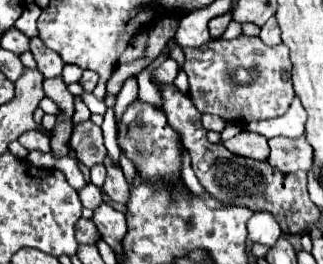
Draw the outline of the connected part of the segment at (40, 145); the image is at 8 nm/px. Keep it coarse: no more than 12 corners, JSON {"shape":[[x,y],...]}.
{"shape":[[28,131],[18,141],[28,151],[50,151],[50,137]]}

